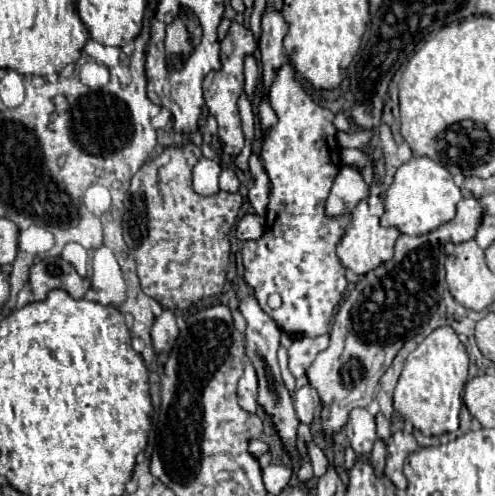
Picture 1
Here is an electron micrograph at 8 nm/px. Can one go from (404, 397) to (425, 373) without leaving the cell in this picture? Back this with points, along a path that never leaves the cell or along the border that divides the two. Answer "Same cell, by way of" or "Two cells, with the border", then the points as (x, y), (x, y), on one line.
Same cell, by way of (417, 389)

